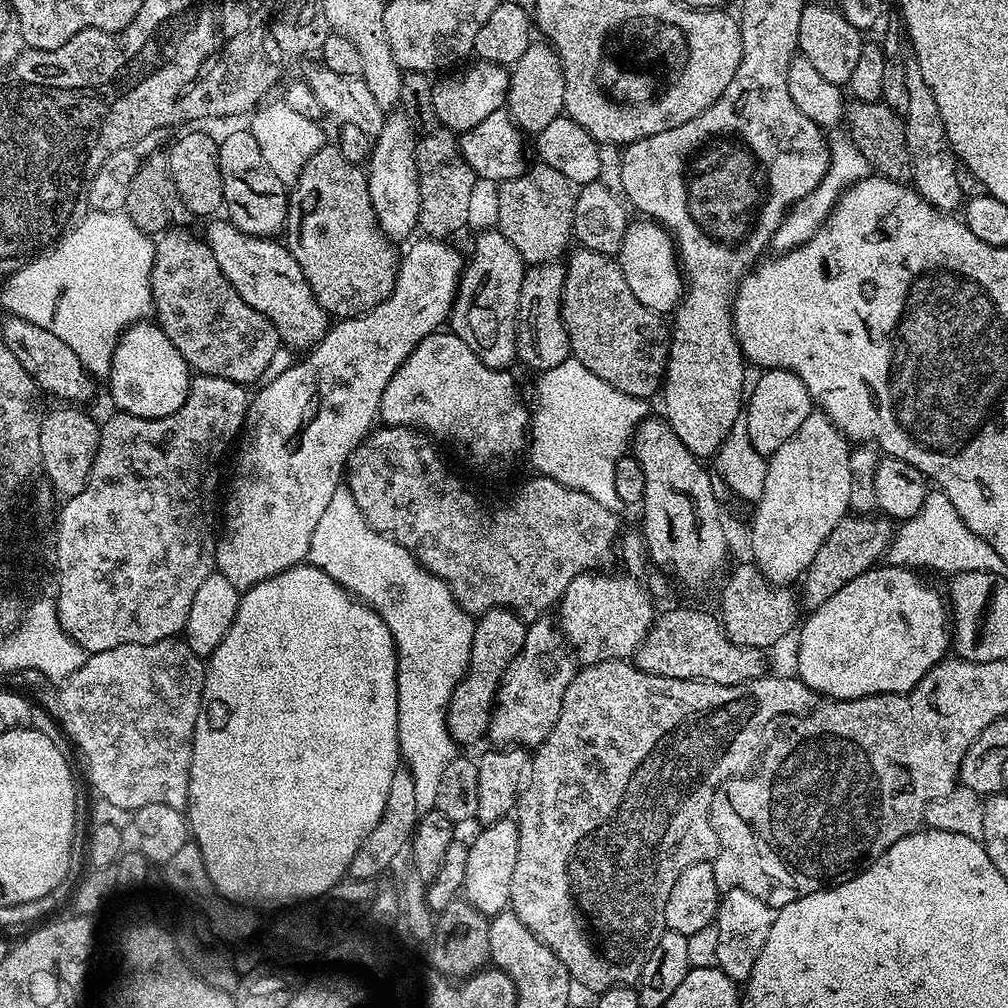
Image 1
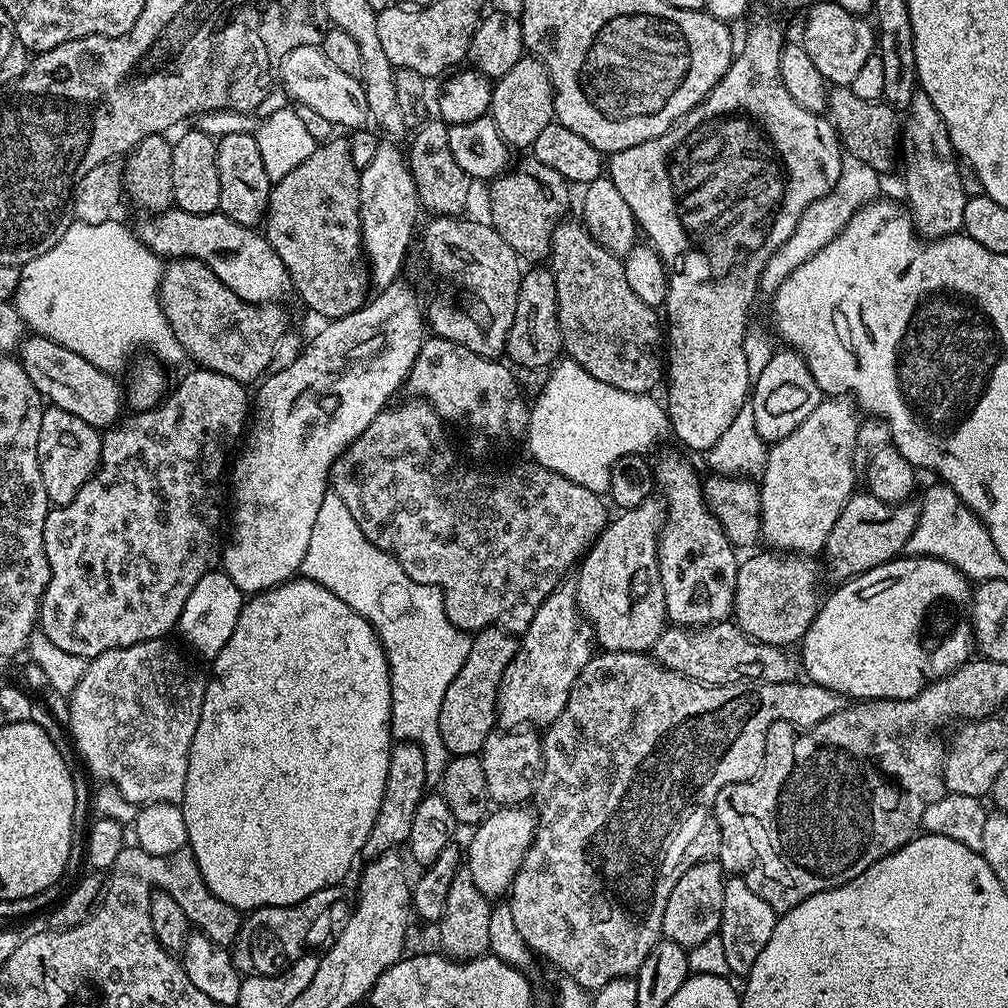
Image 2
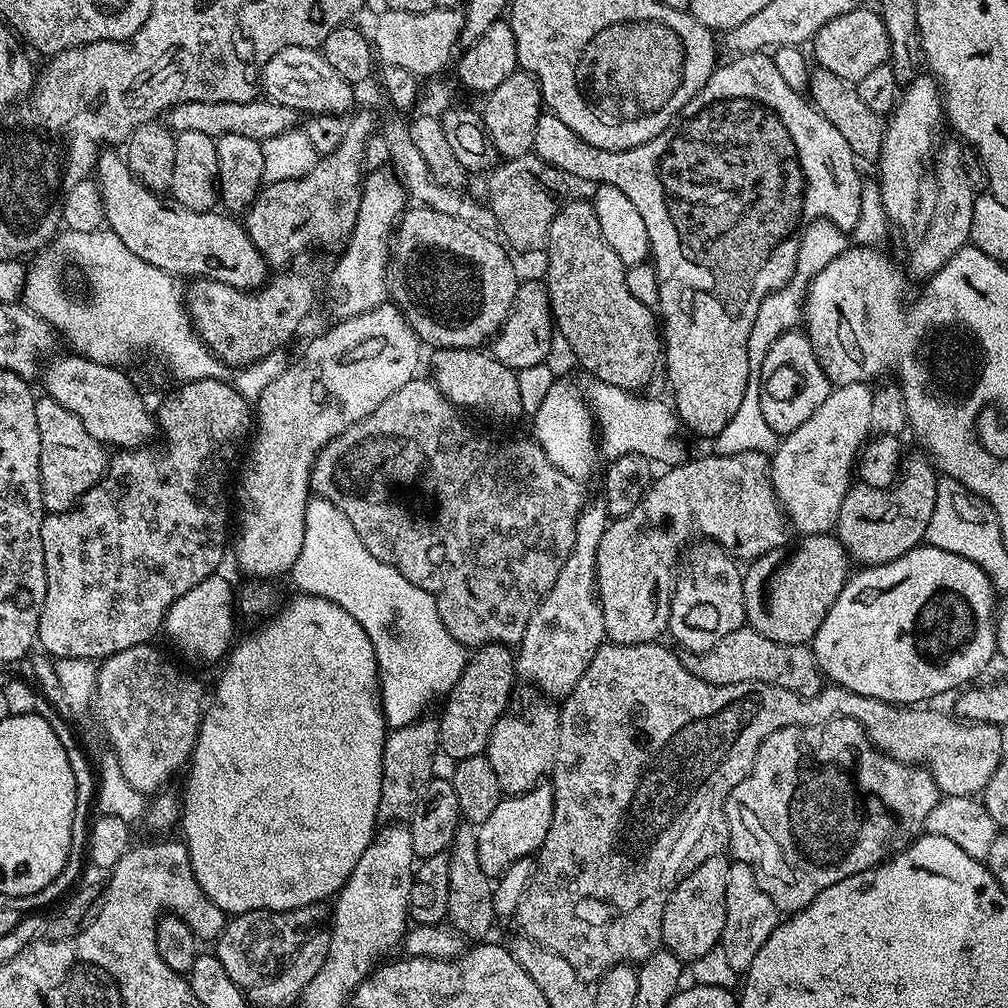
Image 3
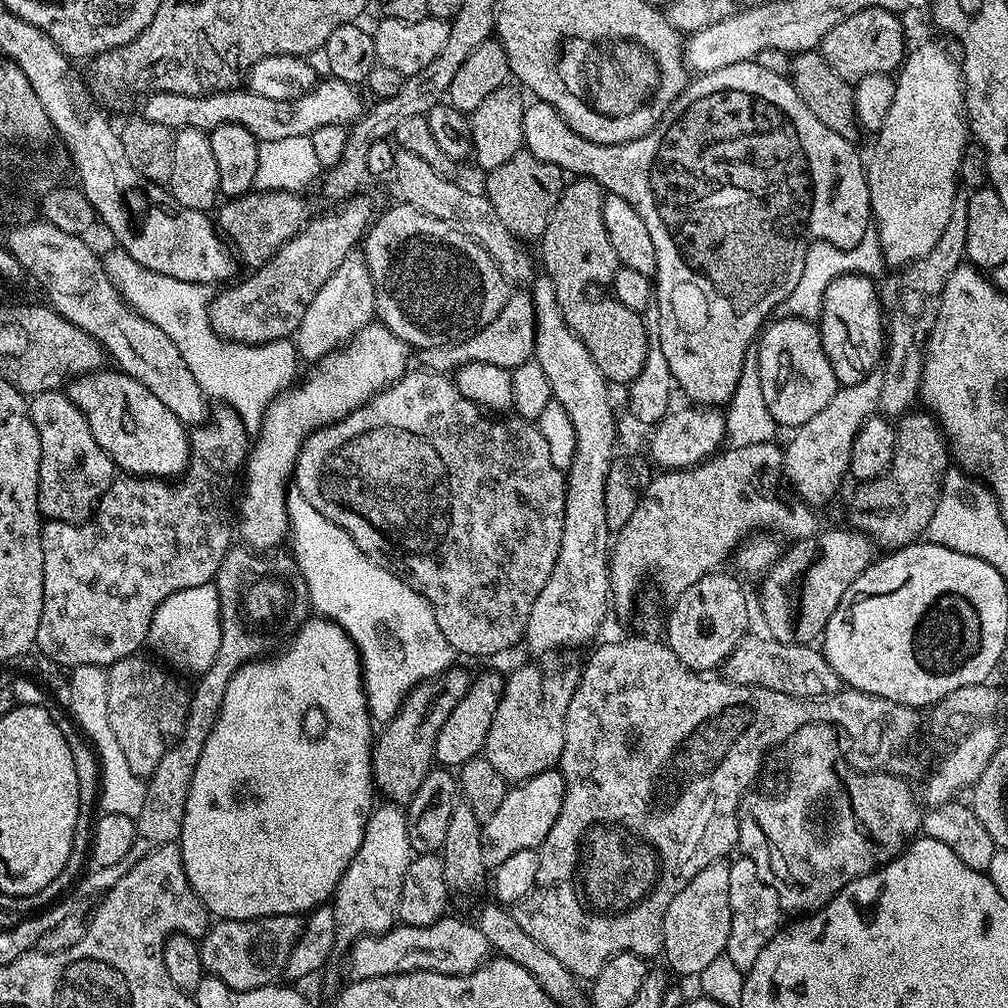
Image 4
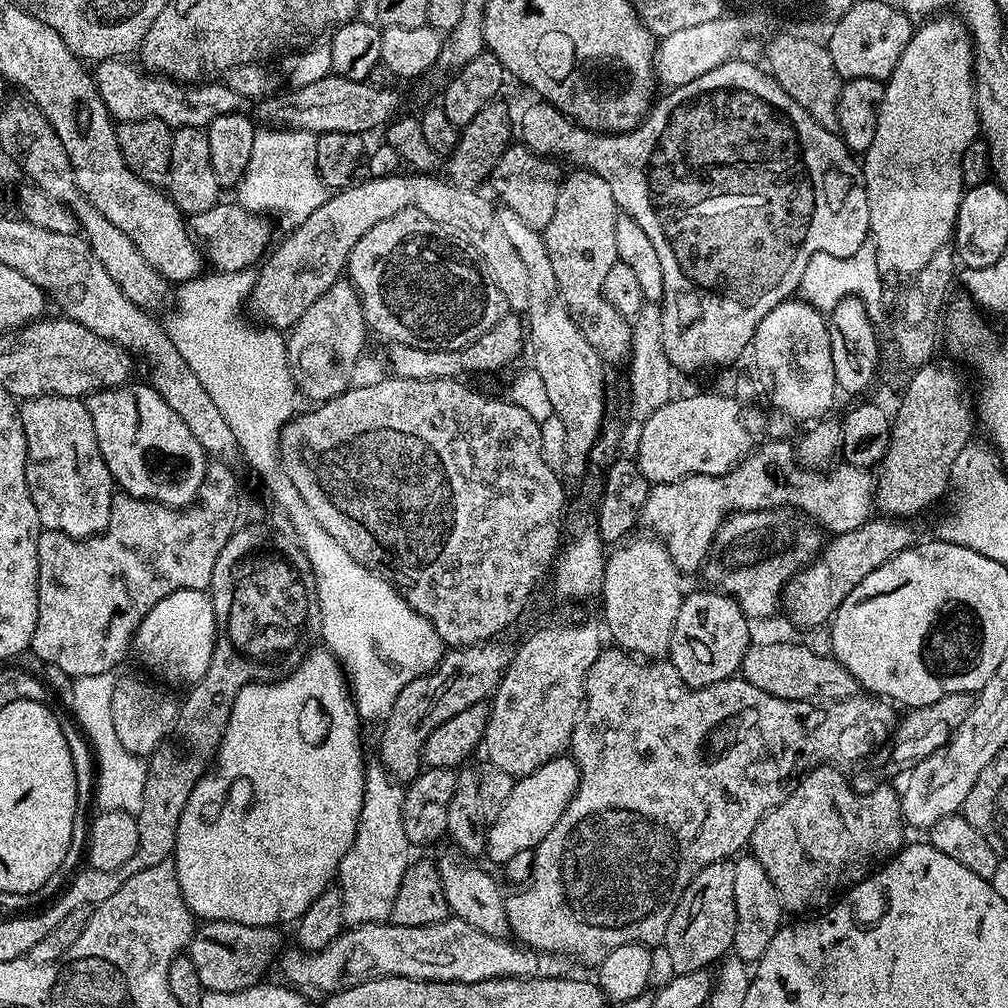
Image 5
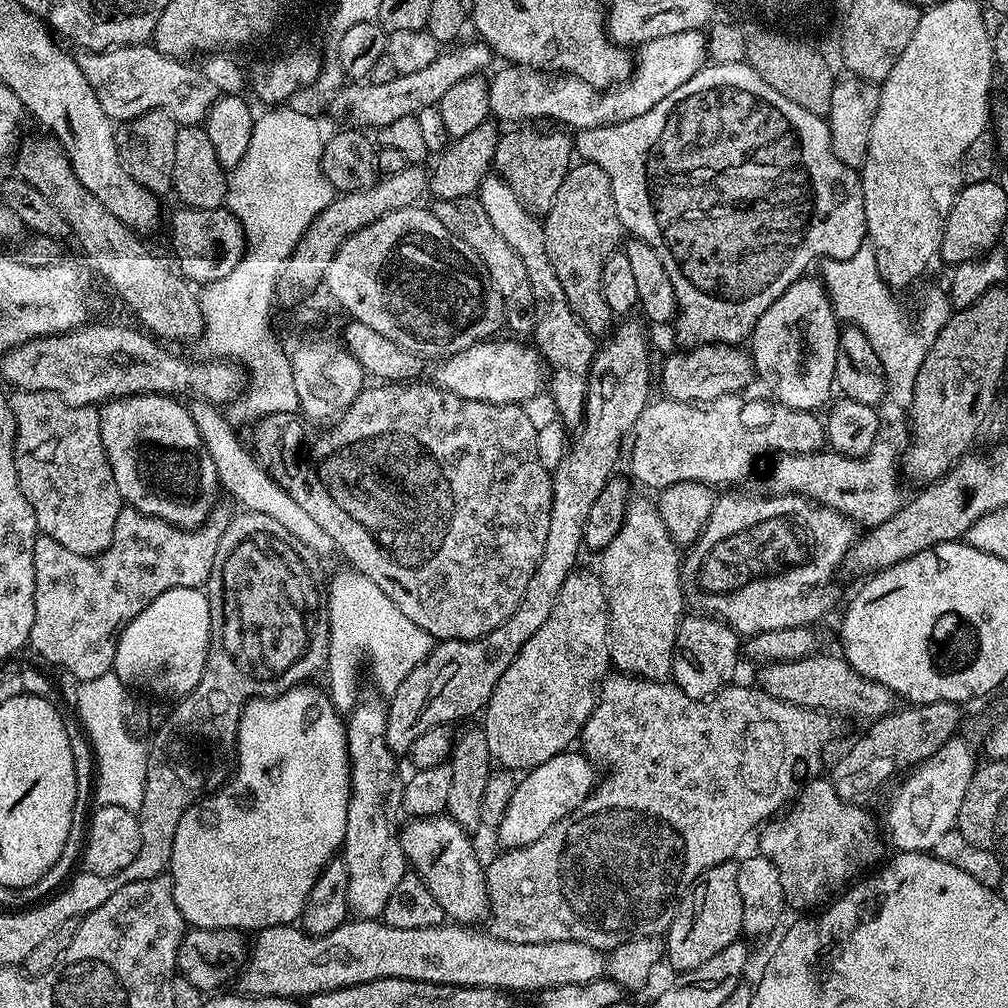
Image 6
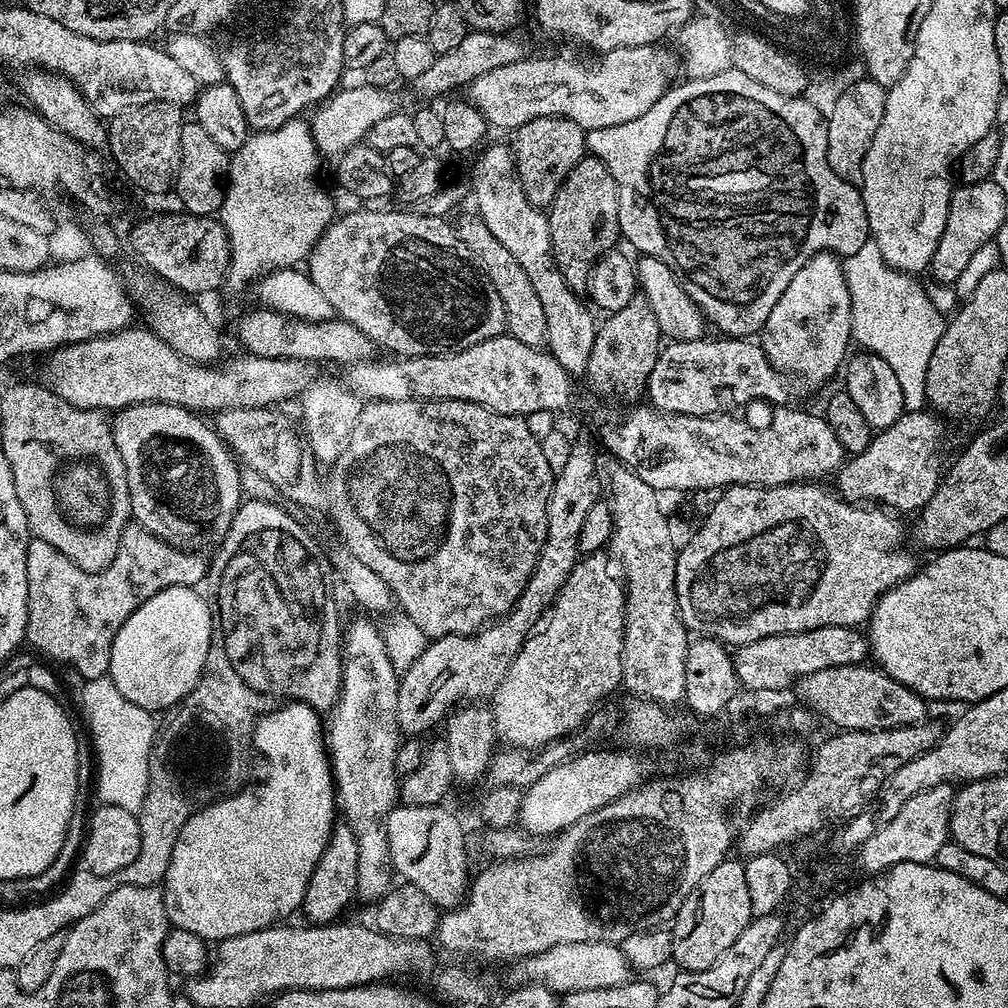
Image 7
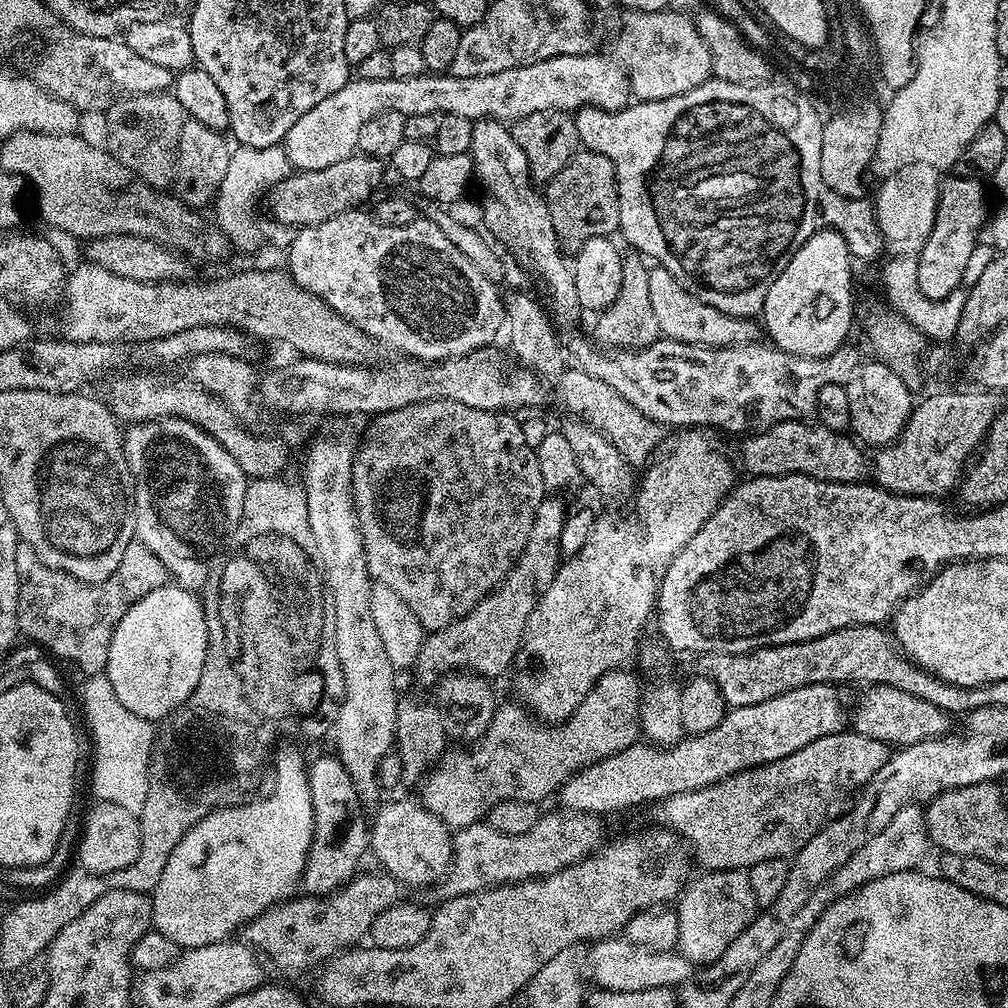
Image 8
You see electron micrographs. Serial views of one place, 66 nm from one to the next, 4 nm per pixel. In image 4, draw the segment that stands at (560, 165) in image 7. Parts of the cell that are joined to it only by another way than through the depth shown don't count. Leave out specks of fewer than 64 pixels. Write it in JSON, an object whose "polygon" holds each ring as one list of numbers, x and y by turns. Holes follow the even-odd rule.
{"polygon":[[521,150,508,162,503,162,487,173,486,195,498,218,502,218,506,230,510,230,517,241,536,242,543,236,554,206,558,206,558,198,564,192,565,183,566,173,563,168,542,162,542,158,534,158,534,154]]}

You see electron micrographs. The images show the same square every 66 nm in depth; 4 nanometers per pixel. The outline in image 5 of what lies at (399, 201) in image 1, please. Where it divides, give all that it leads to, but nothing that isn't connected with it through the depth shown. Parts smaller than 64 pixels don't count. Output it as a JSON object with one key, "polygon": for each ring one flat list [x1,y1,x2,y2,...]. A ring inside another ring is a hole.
{"polygon":[[341,278,298,318,298,322,287,333,288,361,292,371,292,380,297,389,304,392,312,402,334,400,347,392,353,383,356,363,360,360,360,351,364,348,364,311,360,295,355,286]]}

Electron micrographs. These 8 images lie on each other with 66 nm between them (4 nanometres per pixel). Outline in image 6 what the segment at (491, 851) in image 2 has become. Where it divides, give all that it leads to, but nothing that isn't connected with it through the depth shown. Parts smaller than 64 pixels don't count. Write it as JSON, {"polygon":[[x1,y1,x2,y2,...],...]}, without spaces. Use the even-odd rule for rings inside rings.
{"polygon":[[580,750,554,754,550,762,542,762,542,766,523,773,514,790,514,798,510,798,510,806,506,806,506,814,494,828,494,834,500,839,499,847,504,850,525,848,530,842,538,842,538,838,547,834,555,824,565,820,569,812,578,810,597,783,597,769]]}

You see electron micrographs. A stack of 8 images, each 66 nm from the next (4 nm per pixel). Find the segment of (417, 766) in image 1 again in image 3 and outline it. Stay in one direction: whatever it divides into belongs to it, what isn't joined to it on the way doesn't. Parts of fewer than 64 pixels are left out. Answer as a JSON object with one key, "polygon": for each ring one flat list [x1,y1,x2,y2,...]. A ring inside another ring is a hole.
{"polygon":[[313,495,306,506,306,526,302,538,302,554,294,562,290,579,297,584,301,593,321,596,346,610,358,626,366,632,374,648,376,665,380,675,380,705,384,711,384,722,389,729,410,726,421,719,424,712,436,699,447,697,448,691,460,680,462,670,468,664,469,649,450,638,450,630,442,626,434,598,426,594,414,582,410,582,401,572,390,570,386,562,374,558,370,550,358,538,358,530,350,526,350,518,338,510,323,496]]}

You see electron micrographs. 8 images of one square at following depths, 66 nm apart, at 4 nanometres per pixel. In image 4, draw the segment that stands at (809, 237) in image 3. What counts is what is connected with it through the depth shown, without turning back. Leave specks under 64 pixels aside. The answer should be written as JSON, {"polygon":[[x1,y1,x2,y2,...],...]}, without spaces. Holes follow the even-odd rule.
{"polygon":[[872,230,866,237,866,246,851,249,851,251,838,248,825,240,811,241,806,252,806,263,802,268,801,277,794,290,787,299,780,304,781,315,796,316,800,319,817,319,821,312,821,302,824,300,826,289,830,282,840,276,856,273,857,275,877,278,885,269,885,262,881,254,880,239,878,234]]}

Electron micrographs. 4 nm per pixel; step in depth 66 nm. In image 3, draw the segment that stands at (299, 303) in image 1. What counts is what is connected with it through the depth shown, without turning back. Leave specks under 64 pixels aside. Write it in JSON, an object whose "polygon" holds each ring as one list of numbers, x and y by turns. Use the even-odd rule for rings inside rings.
{"polygon":[[101,151,94,172,98,177,100,197,104,200,107,227,122,238,126,250,138,254,142,262,150,262,158,266,158,270,166,270,177,278,207,278,245,290,265,287,267,280,264,279,270,273,270,265,258,246,250,242,239,219,220,210,195,212,151,192,128,169,127,159,116,152,119,151]]}

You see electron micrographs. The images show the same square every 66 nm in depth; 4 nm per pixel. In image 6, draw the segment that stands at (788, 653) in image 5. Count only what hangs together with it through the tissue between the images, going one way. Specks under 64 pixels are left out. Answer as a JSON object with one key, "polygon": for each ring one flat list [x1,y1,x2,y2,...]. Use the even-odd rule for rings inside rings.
{"polygon":[[813,654,801,660,787,660,781,664,763,665,759,669,759,687,776,700,803,708,815,708,833,717,853,716,856,720,875,722,881,720,883,716,892,715,898,704,896,693,858,674,858,670,854,670,854,666,850,666,843,655,820,655]]}

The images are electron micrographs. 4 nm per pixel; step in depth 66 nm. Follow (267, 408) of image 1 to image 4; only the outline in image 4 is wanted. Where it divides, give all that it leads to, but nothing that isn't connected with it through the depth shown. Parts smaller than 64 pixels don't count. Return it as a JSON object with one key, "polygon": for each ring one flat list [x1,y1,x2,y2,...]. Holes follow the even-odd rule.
{"polygon":[[373,322,358,330,342,348,311,365,304,381,280,393,266,410,258,433,260,445,251,449,242,468,244,497,238,500,238,536,253,550,276,550,289,535,286,485,293,479,304,440,318,428,349,416,381,390,409,371,409,345,384,324]]}

